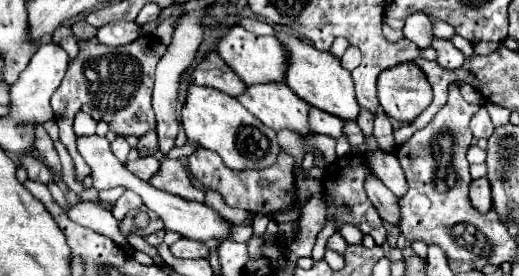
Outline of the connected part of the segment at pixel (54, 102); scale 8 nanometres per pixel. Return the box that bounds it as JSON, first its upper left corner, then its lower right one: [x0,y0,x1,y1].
[51,36,165,180]

